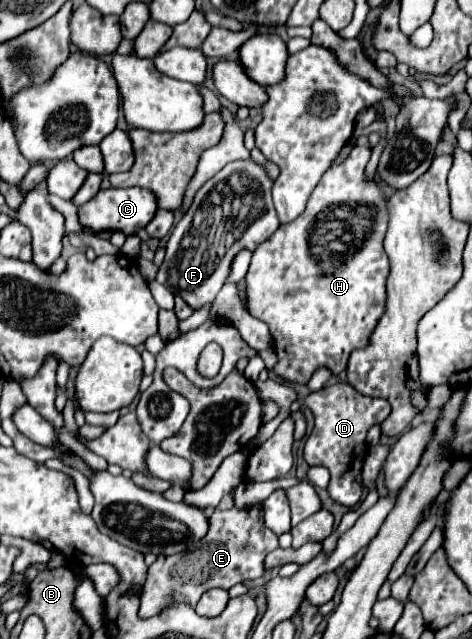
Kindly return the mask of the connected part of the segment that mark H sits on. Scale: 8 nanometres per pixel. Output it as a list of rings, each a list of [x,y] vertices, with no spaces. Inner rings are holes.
[[[353,147],[343,163],[333,165],[323,175],[313,189],[305,211],[295,221],[279,225],[277,233],[253,251],[251,267],[243,281],[247,289],[247,307],[253,317],[269,325],[279,357],[275,373],[289,381],[307,383],[321,365],[327,365],[333,375],[345,371],[351,351],[369,343],[369,335],[385,311],[385,281],[389,275],[389,259],[383,249],[387,201],[375,181],[365,181],[365,165],[369,157],[369,147]]]

